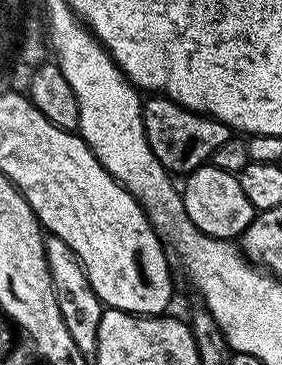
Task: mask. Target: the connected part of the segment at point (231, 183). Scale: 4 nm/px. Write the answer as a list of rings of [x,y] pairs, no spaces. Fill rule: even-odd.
[[[209,162],[203,168],[195,168],[193,172],[187,173],[185,180],[188,181],[185,182],[184,188],[182,184],[184,209],[190,222],[194,222],[194,226],[198,226],[202,234],[212,236],[216,240],[230,241],[243,236],[258,213],[250,198],[246,198],[237,173],[227,172]]]

